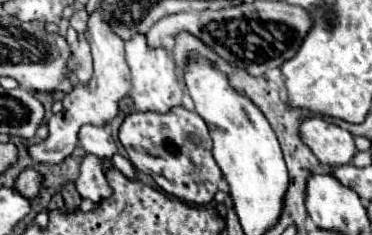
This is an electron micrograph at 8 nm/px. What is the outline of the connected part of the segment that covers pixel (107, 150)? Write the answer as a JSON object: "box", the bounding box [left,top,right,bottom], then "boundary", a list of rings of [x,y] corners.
{"box":[79,125,117,157],"boundary":[[[83,125],[83,129],[79,129],[79,147],[83,147],[85,153],[93,153],[97,157],[111,157],[117,153],[109,129],[99,125]]]}

